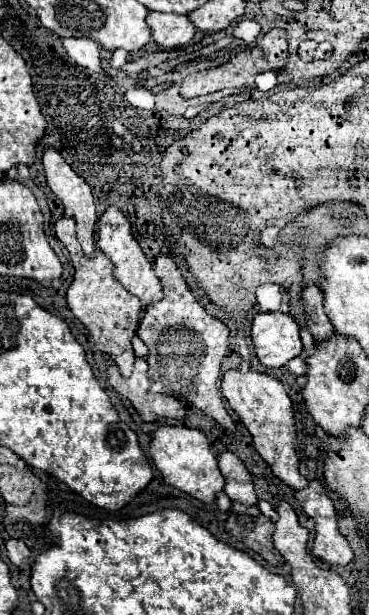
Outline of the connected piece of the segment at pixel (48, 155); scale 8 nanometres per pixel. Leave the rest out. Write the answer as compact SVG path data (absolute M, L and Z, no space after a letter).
M46 146L46 148L44 148L42 164L44 164L44 172L46 172L46 180L48 180L50 190L60 198L60 202L62 202L62 204L68 208L68 212L74 216L76 228L78 228L78 242L82 244L84 254L90 256L90 254L92 254L92 242L94 242L96 208L94 208L94 196L92 196L92 190L90 190L88 182L72 170L72 166L64 160L64 156L60 154L60 150L54 148L54 146Z

